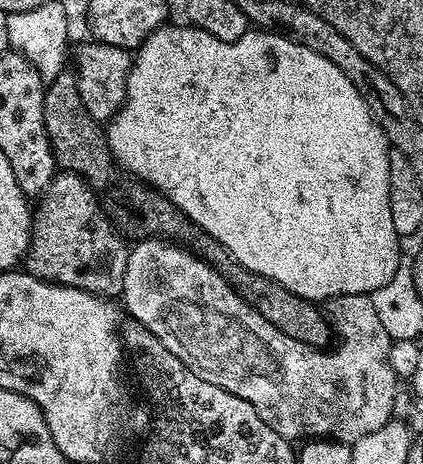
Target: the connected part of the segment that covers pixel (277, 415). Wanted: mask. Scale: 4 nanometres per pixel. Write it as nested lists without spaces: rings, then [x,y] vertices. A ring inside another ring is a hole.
[[[154,239],[131,245],[124,271],[123,300],[132,315],[129,317],[149,328],[159,340],[175,346],[179,355],[206,382],[214,382],[214,386],[222,386],[222,390],[250,402],[250,406],[258,410],[262,422],[289,442],[296,442],[299,436],[304,436],[339,440],[351,446],[393,419],[392,407],[396,404],[398,384],[390,366],[393,341],[382,327],[371,295],[334,296],[327,301],[331,319],[340,320],[338,336],[344,341],[337,352],[311,348],[266,322],[266,318],[249,306],[205,260],[199,260],[187,248]]]

